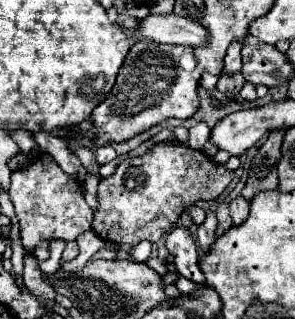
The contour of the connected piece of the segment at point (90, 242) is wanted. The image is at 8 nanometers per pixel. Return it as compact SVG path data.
M92 229L79 235L76 241L80 248L80 253L74 261L68 261L68 263L62 263L62 265L60 265L60 271L62 271L62 273L72 273L72 271L82 269L91 257L99 249L103 248L106 243Z

